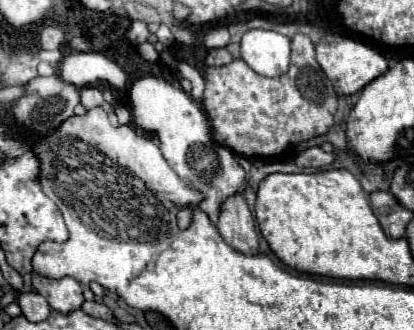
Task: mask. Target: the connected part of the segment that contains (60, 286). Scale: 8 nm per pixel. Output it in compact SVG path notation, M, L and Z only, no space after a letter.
M33 273L33 287L47 299L49 307L57 313L73 313L83 305L83 289L73 277L49 279Z

